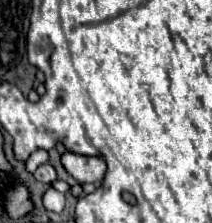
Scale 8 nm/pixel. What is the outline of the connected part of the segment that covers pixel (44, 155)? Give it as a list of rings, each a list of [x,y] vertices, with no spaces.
[[[34,151],[32,155],[30,155],[30,159],[26,161],[26,171],[28,173],[34,173],[36,171],[36,167],[38,165],[42,165],[42,163],[46,163],[48,161],[48,151]]]

